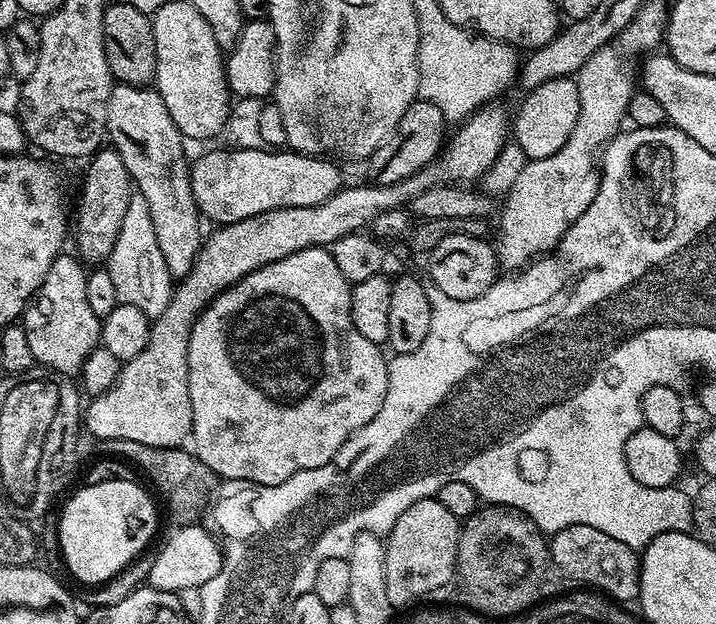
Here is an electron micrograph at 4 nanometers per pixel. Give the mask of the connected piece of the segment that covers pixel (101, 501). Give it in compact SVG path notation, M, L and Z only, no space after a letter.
M136 480L106 481L97 485L84 484L69 498L60 516L60 552L74 579L84 584L104 584L151 542L156 532L156 504L148 497L149 489L145 488Z

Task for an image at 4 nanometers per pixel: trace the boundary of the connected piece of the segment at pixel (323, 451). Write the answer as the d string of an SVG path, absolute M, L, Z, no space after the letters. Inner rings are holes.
M307 248L298 250L278 262L270 262L242 278L232 285L221 296L215 296L208 307L200 313L194 322L188 347L188 381L190 382L190 406L192 407L191 447L194 455L201 460L217 477L232 482L247 482L249 484L277 484L286 482L294 474L302 470L314 470L318 466L326 466L338 454L338 450L346 441L382 406L382 398L386 398L386 382L388 381L388 360L383 356L381 345L370 342L358 334L350 314L350 298L352 285L342 278L342 270L334 262L328 248Z

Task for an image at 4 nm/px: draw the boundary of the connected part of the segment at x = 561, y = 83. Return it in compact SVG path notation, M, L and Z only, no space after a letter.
M558 77L552 81L542 82L540 86L529 91L521 102L520 109L510 124L510 132L515 144L524 151L528 160L550 158L550 154L558 154L570 138L574 130L574 122L578 122L578 86L575 79Z

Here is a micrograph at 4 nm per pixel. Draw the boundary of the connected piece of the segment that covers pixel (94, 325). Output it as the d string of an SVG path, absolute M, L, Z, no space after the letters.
M61 254L54 258L50 270L46 270L46 278L42 278L42 286L29 300L22 317L36 364L69 378L79 373L88 355L101 343L102 327L101 317L90 310L90 301L86 298L88 272L85 265L72 256Z

